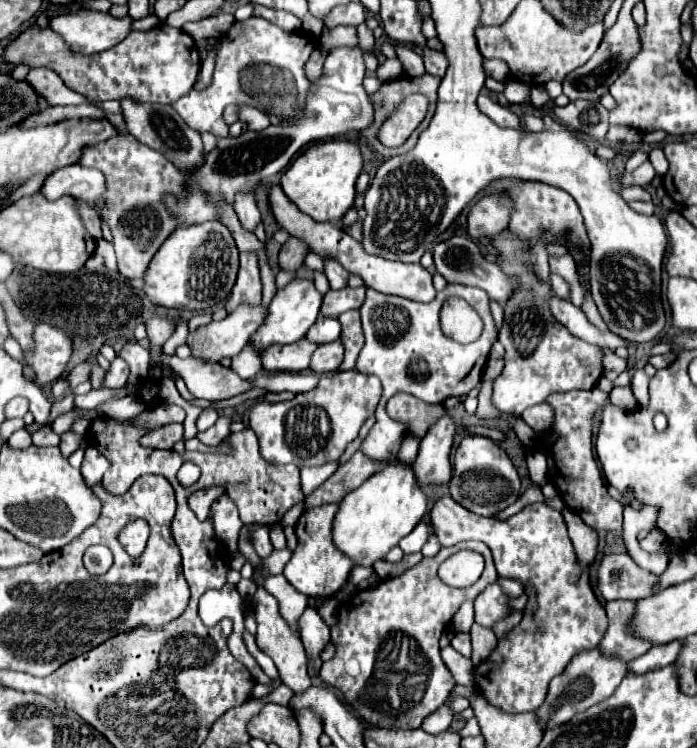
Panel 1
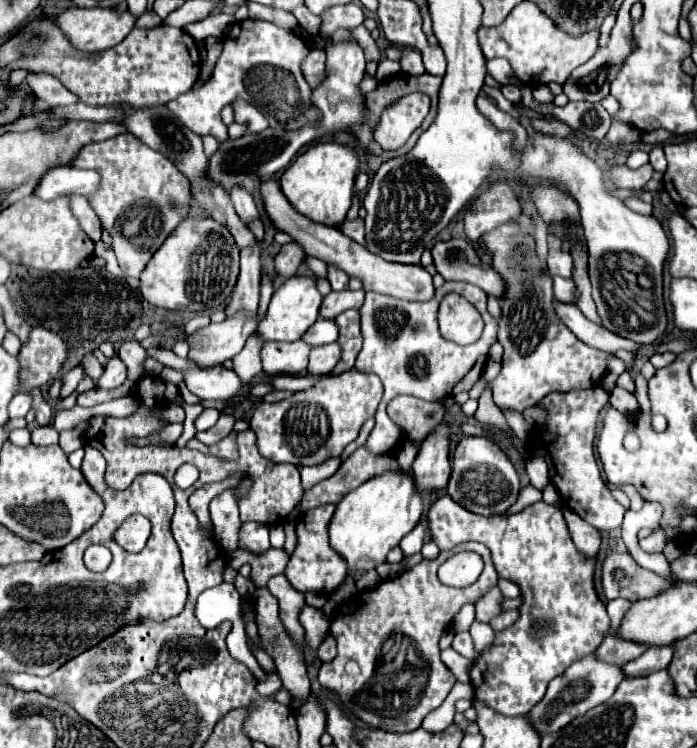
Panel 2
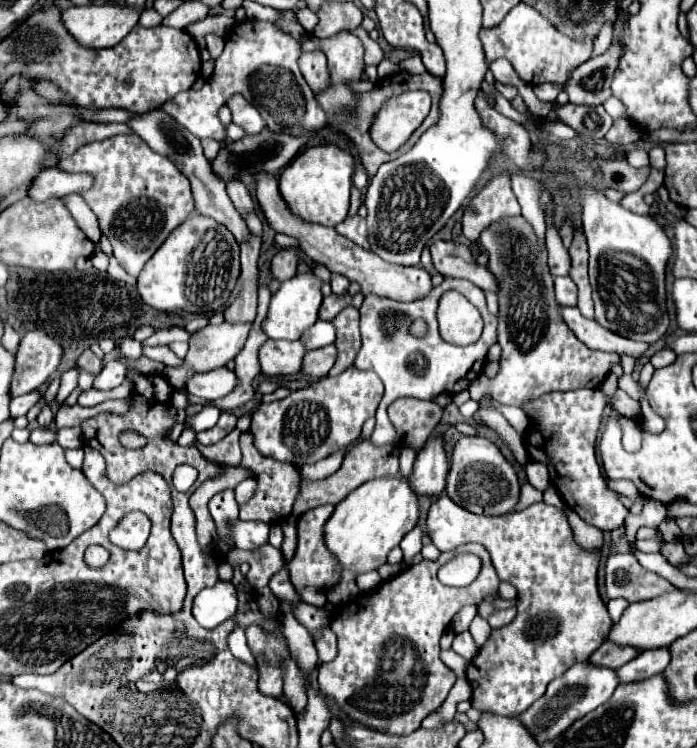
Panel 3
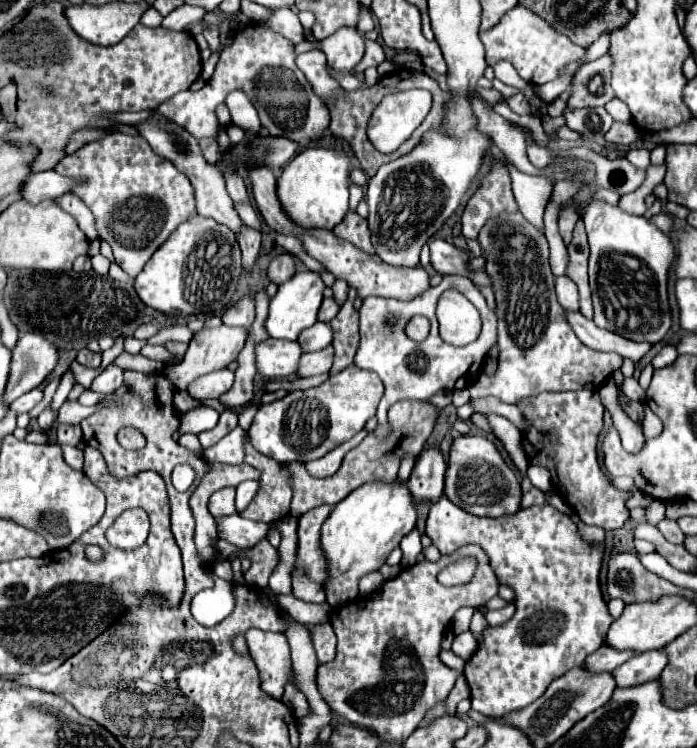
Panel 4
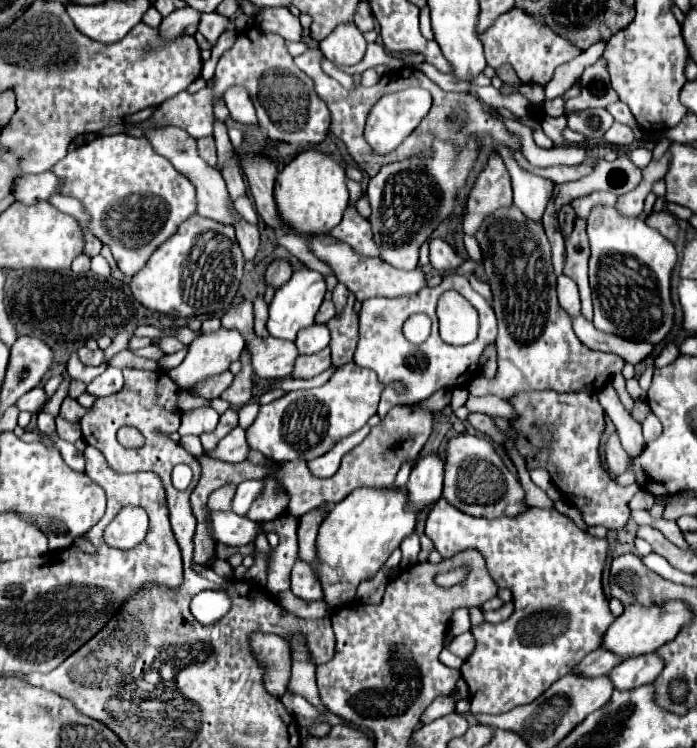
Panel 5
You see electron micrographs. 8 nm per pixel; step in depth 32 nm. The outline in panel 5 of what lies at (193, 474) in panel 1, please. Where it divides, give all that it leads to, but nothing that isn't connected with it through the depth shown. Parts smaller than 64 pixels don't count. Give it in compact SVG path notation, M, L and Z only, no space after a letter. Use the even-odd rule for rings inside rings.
M178 464L174 468L174 472L172 472L172 482L174 482L174 486L178 490L186 490L190 486L190 482L192 482L192 470L190 470L190 466Z

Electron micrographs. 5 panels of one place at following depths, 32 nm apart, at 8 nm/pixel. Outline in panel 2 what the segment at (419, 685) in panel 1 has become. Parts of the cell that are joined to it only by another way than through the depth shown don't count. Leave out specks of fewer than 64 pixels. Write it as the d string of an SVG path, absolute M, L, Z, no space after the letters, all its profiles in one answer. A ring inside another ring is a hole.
M464 542L452 550L440 552L434 560L422 560L414 568L392 580L380 582L372 590L356 594L356 598L336 614L330 626L330 634L338 642L338 654L320 668L318 680L322 688L336 692L344 710L372 728L392 732L420 728L424 716L436 710L456 684L452 672L440 660L438 640L444 628L462 604L476 602L488 588L496 586L496 582L498 574L488 548L480 542ZM460 550L480 552L484 570L478 582L468 588L444 586L436 570Z

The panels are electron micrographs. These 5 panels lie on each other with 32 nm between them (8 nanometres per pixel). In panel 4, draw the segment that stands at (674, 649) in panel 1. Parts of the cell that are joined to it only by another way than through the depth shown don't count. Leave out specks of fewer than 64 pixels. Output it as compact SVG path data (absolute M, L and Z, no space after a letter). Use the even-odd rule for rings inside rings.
M652 650L652 652L636 654L634 658L618 666L612 674L616 678L616 684L626 688L658 678L666 664L668 664L668 654L664 650Z

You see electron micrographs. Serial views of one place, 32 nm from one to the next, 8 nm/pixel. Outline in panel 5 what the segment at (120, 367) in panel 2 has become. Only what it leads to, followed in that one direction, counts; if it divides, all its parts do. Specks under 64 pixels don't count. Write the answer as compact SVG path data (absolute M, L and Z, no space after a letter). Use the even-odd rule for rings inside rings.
M108 366L104 374L94 378L86 388L86 392L94 396L110 396L110 394L116 394L118 390L122 390L122 370L112 366Z

